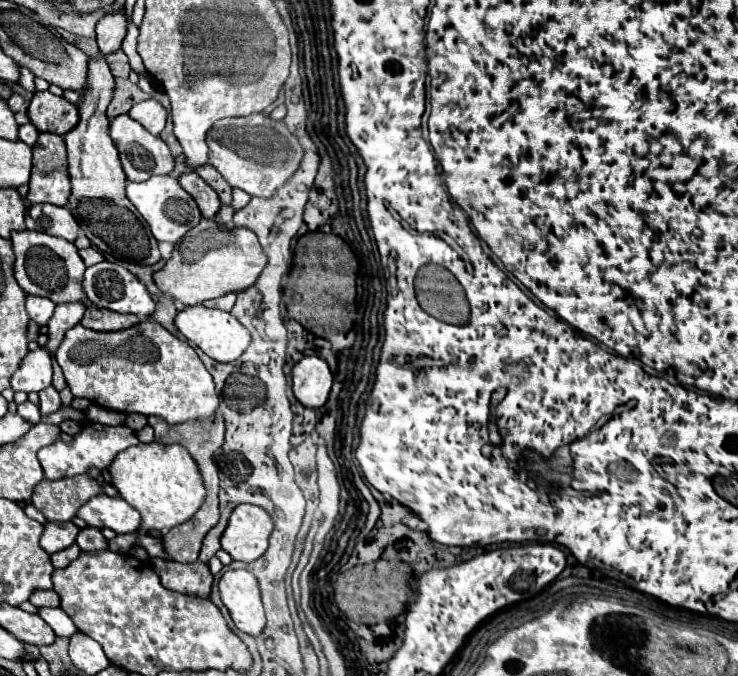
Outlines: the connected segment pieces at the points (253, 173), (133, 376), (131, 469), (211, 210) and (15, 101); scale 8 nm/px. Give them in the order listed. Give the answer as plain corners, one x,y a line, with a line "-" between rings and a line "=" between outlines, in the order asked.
252,114
244,118
218,120
206,134
210,148
210,164
226,178
230,186
242,188
250,196
272,196
292,172
296,172
302,160
302,146
284,128
284,122
272,122
264,114
=
142,320
136,326
116,332
96,332
78,324
64,334
56,350
56,360
64,370
66,384
70,386
74,396
84,396
90,402
110,410
160,416
168,424
182,424
188,420
208,418
214,416
218,410
218,396
214,392
212,376
198,358
198,354
194,352
194,348
188,342
178,340
158,322
=
150,442
150,444
132,446
124,452
118,452
108,472
118,496
140,512
142,520
138,534
154,530
164,534
174,526
186,522
200,508
206,494
200,480
200,472
192,456
182,446
176,444
164,446
160,442
=
184,172
180,178
178,178
180,186
196,200
200,212
204,218
214,218
214,214
218,212
220,208
220,200
218,200
218,194
196,174
196,172
=
12,94
12,98
8,100
10,110
14,112
14,118
18,124
26,124
28,122
28,114
26,114
26,100
20,94

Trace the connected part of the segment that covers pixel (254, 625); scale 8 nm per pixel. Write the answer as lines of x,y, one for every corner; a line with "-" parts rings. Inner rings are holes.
228,570
218,582
218,592
228,608
238,630
258,636
264,630
266,618
260,600
258,582
248,570

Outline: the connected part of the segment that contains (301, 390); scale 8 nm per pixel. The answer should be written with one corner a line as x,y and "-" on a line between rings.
304,356
292,368
292,392
306,408
320,408
326,404
332,388
332,372
318,356

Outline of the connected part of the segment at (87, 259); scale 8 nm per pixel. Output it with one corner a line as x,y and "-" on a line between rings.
94,246
80,250
80,256
82,256
82,260
84,260
84,264
86,264
86,266
94,266
94,264
98,264
98,262
102,262
102,260
104,260
102,252
98,252

